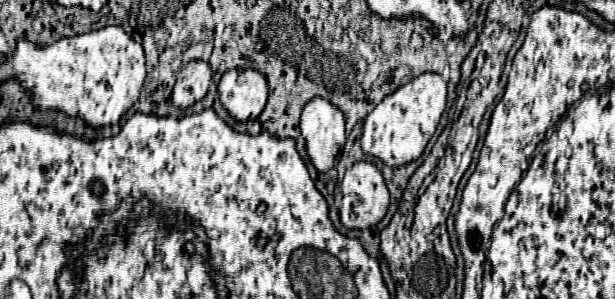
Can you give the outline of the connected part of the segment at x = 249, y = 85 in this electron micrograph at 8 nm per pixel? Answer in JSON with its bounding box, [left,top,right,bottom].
[219,70,267,122]

